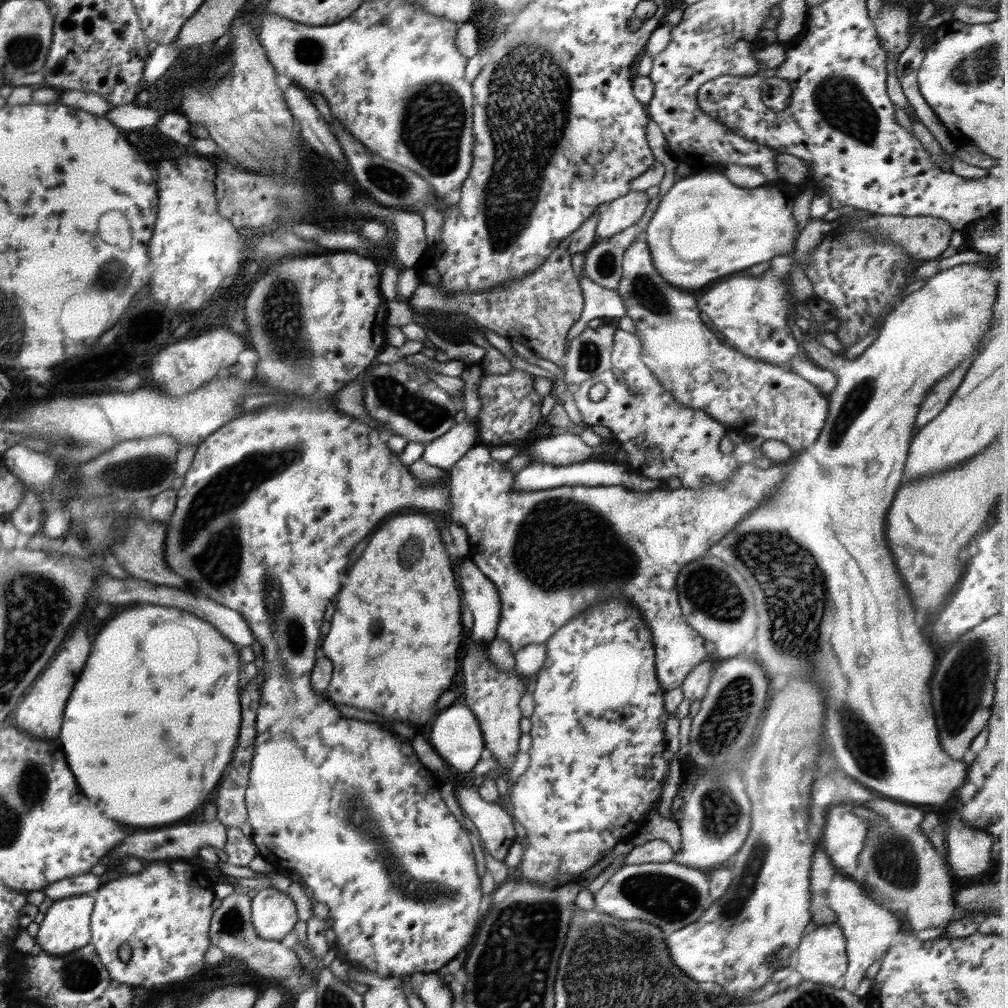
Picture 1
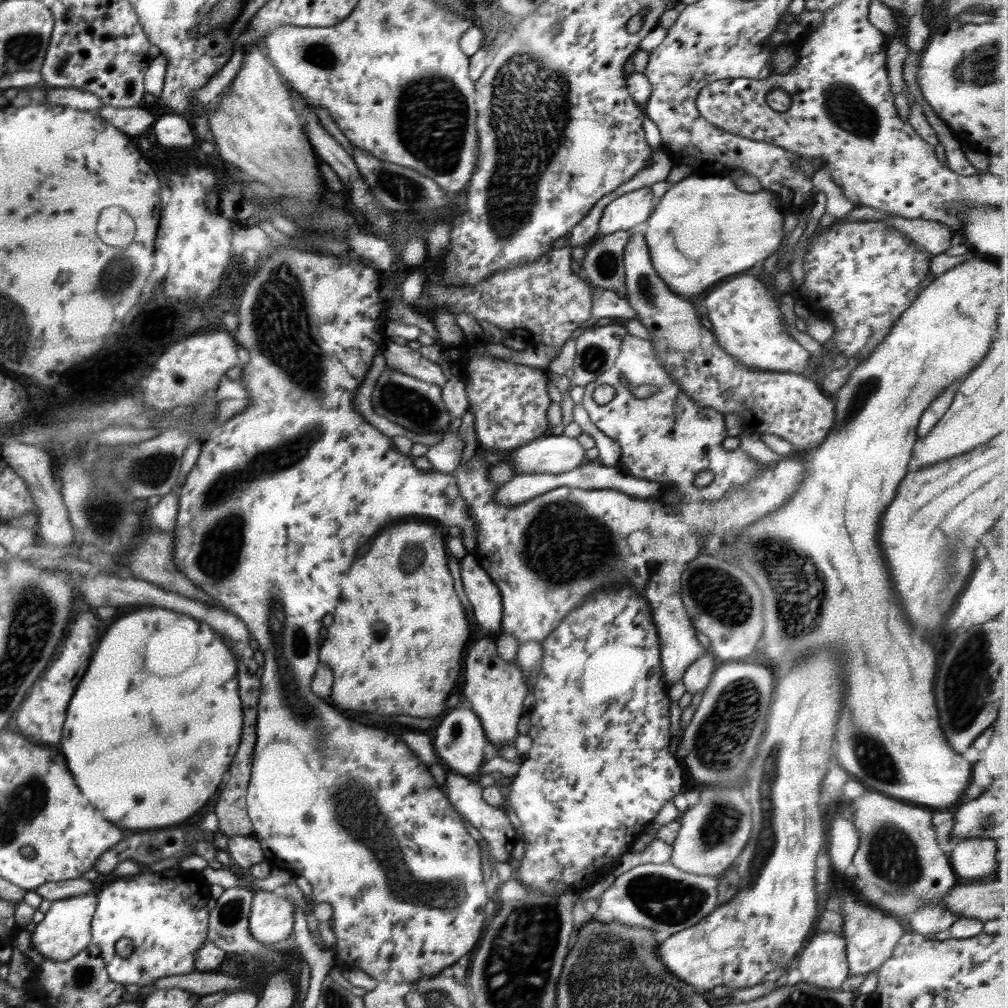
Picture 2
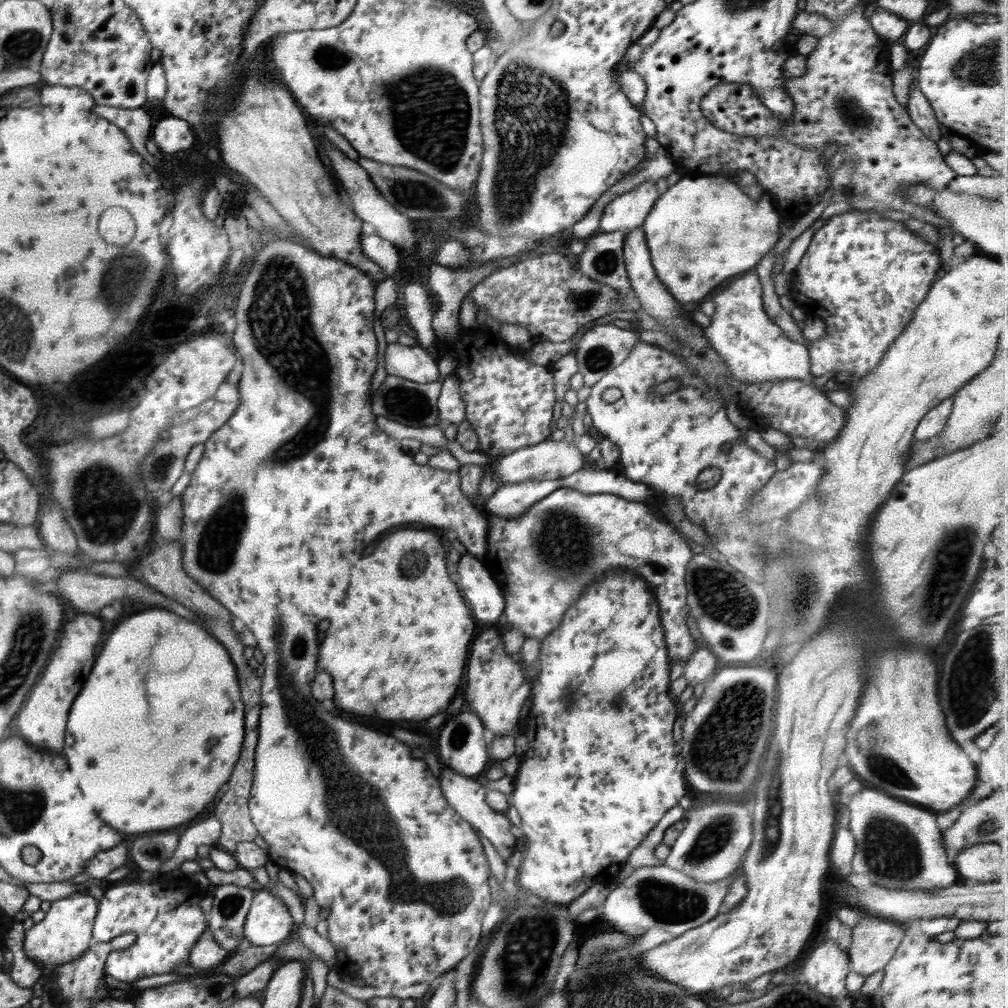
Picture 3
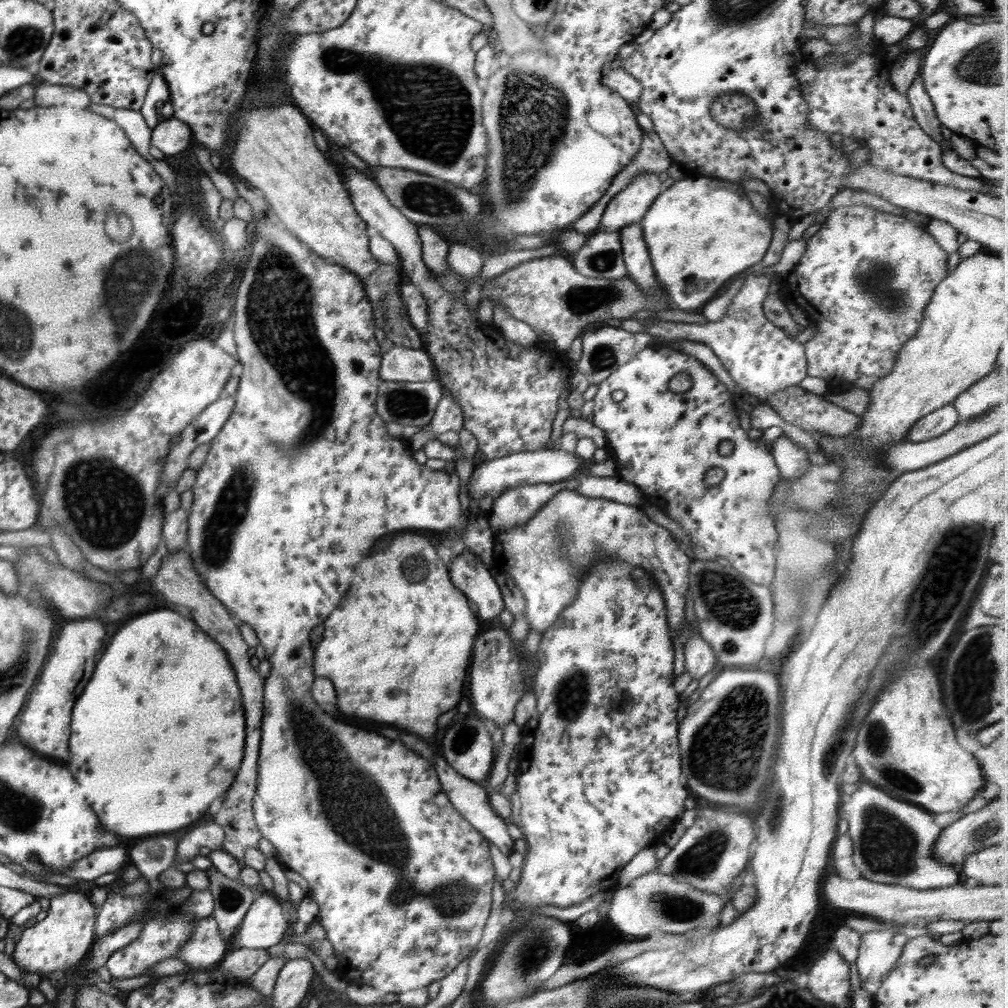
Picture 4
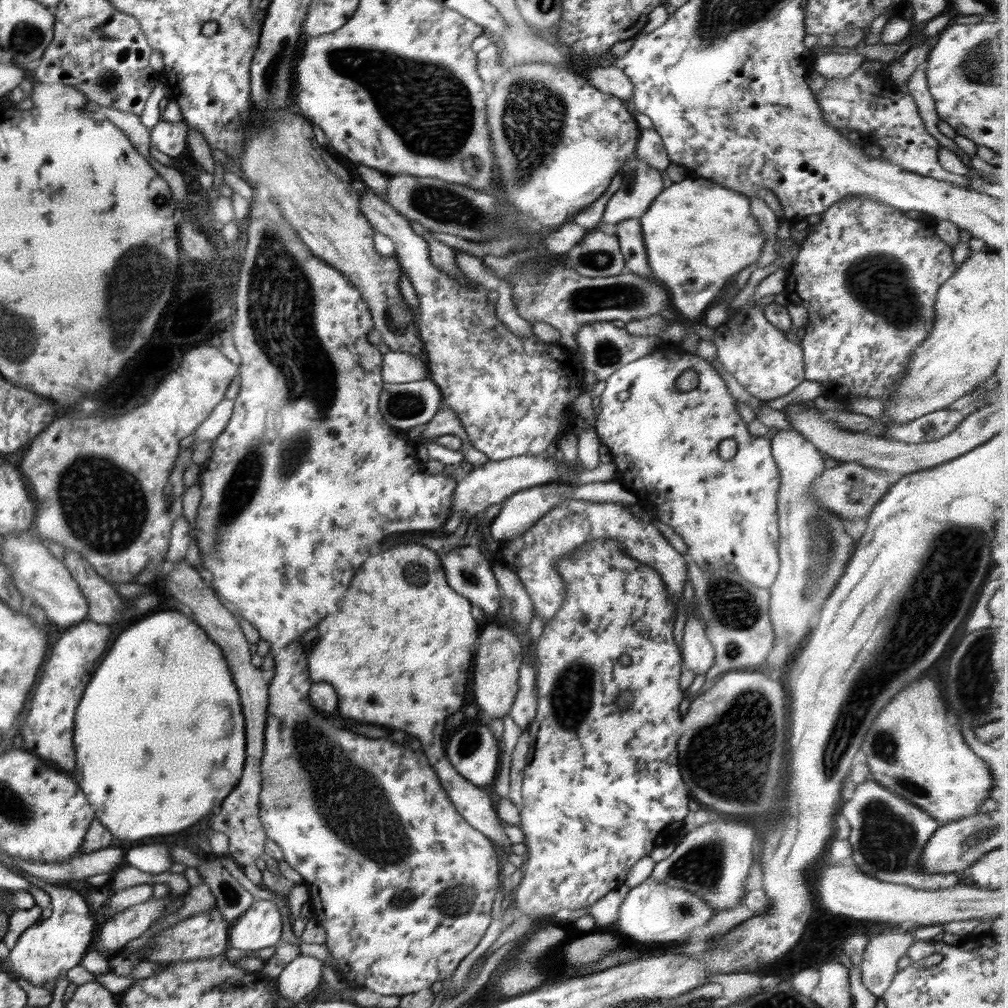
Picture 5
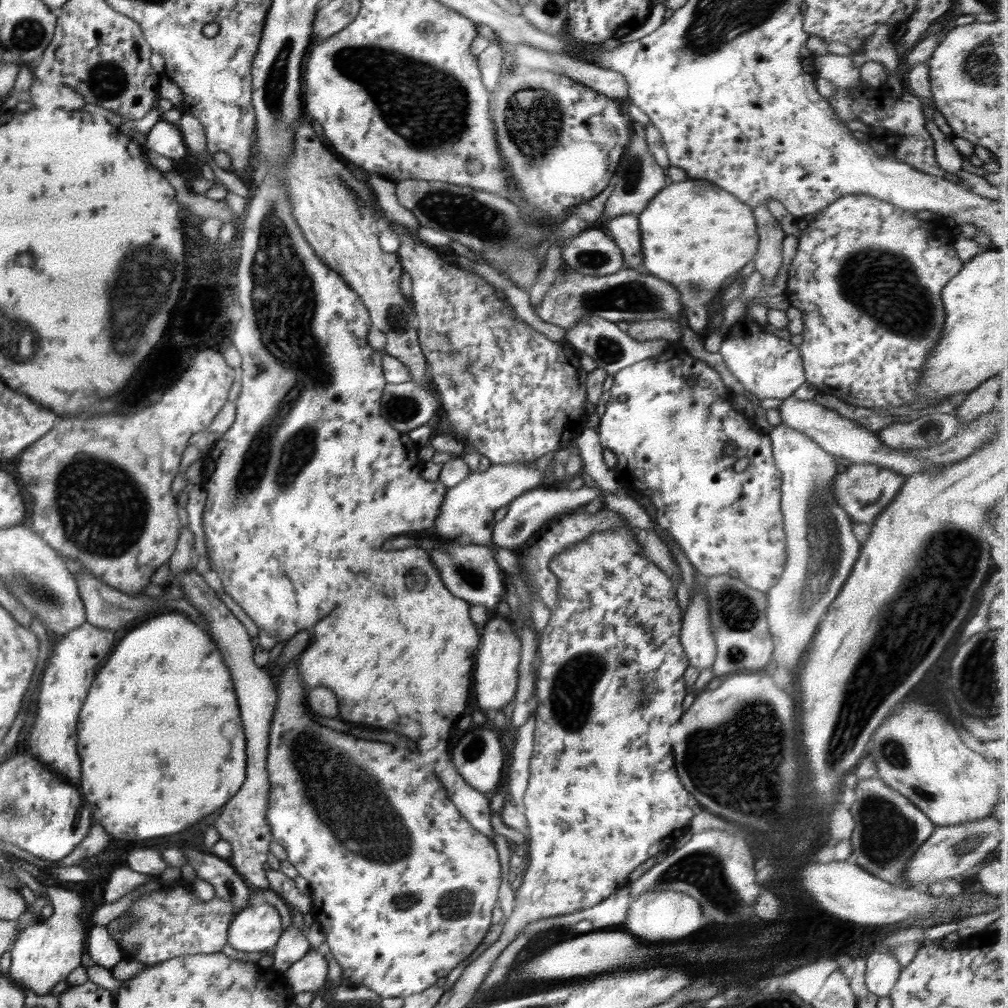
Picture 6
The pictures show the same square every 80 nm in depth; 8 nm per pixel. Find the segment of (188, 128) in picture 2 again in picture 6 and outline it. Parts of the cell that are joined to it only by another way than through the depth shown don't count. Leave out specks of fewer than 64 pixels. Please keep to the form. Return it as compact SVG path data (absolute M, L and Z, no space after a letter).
M164 119L149 130L145 148L147 151L154 150L172 161L182 160L186 156L186 143L180 129Z

